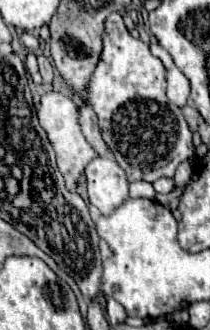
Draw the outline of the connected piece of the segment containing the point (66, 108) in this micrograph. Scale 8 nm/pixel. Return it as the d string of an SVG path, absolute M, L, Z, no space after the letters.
M49 92L41 98L41 106L37 110L37 116L39 116L39 124L47 132L49 140L51 140L55 152L57 152L57 164L59 164L61 174L65 176L67 186L71 186L71 190L75 190L77 188L77 178L83 174L87 162L91 162L91 158L95 158L95 150L91 150L89 142L83 138L81 126L77 122L77 118L79 118L77 104L71 98L67 98L65 94Z

